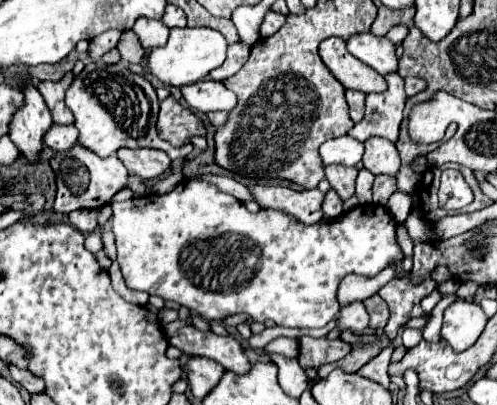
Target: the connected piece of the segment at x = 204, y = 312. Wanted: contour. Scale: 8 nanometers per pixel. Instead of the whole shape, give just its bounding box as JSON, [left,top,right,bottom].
[112,181,402,329]

